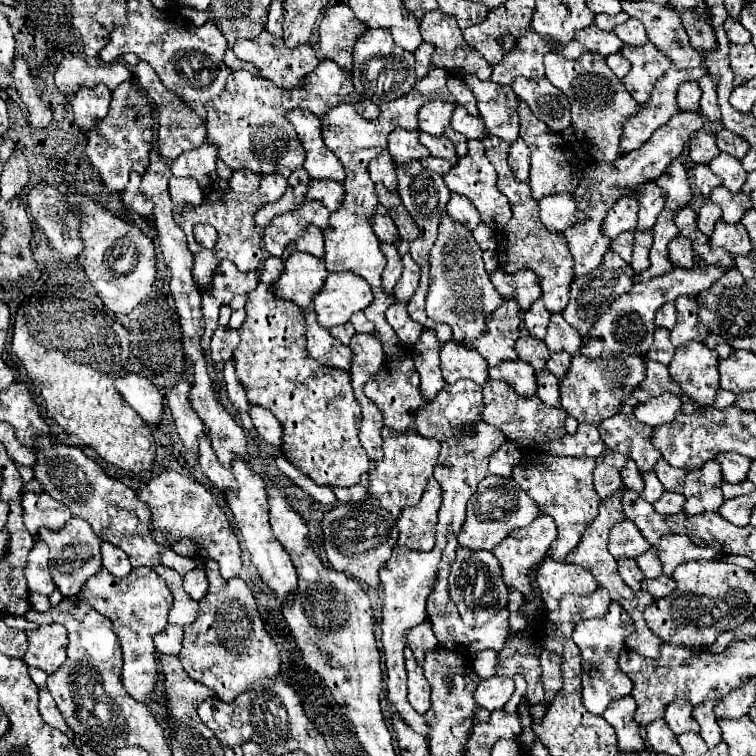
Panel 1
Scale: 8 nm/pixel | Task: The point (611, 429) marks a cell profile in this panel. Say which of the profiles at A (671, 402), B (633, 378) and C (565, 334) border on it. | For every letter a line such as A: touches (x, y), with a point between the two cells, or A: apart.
A: touches (639, 420)
B: touches (617, 411)
C: apart

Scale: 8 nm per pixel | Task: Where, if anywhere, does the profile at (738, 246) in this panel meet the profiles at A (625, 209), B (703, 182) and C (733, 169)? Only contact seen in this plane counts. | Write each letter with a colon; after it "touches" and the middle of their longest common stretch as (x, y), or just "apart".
A: apart
B: apart
C: apart

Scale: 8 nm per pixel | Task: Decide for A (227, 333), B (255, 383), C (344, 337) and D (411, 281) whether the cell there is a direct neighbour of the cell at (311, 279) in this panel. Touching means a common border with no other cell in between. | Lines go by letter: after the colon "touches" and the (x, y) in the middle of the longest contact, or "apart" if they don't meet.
A: apart
B: touches (285, 298)
C: apart
D: apart

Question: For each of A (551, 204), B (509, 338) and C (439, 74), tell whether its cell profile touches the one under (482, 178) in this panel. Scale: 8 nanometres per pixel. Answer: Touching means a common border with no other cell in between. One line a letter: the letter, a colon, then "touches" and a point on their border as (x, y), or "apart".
A: apart
B: apart
C: apart

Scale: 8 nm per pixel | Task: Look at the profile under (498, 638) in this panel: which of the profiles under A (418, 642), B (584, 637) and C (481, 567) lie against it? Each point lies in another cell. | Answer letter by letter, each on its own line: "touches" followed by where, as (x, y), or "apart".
A: touches (433, 633)
B: apart
C: touches (454, 602)

